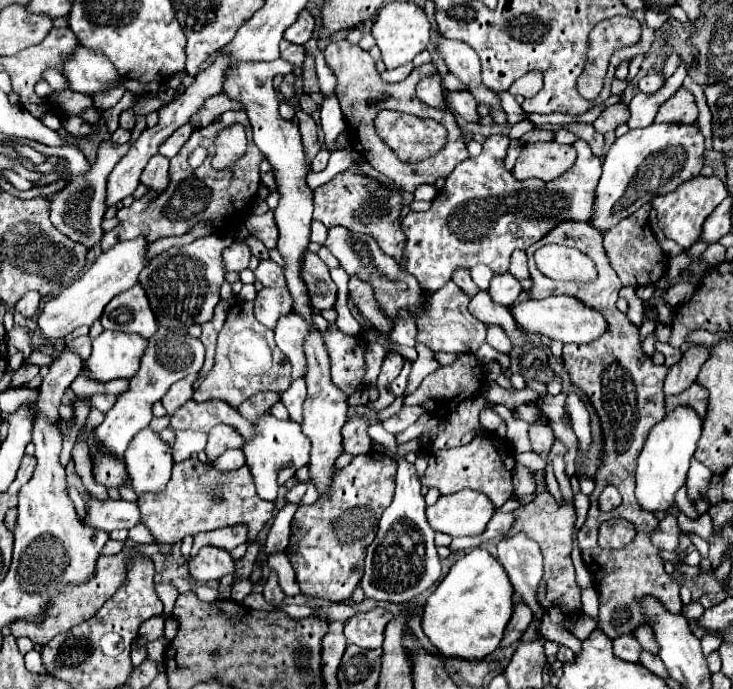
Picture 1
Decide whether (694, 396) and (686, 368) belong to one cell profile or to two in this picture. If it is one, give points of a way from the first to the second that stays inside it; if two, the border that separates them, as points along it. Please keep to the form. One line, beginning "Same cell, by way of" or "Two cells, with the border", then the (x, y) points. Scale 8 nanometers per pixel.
Two cells, with the border (665, 397), (677, 396), (678, 394), (681, 394), (682, 392), (684, 392), (684, 390), (687, 390), (696, 381)

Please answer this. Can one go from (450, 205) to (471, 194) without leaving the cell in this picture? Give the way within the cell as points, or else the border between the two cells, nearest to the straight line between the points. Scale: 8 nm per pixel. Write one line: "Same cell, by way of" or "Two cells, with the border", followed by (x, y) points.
Same cell, by way of (461, 197)

